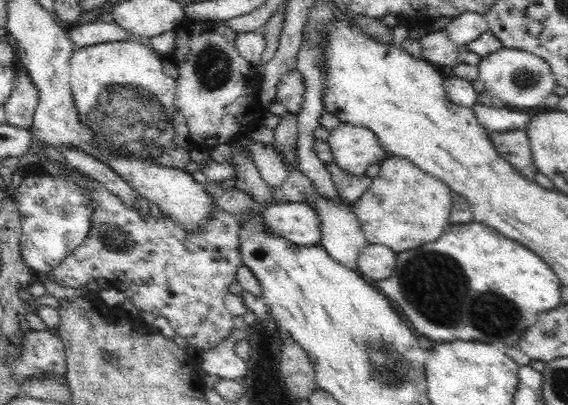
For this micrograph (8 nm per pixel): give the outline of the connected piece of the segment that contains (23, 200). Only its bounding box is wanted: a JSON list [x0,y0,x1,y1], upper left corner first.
[17,168,93,274]

